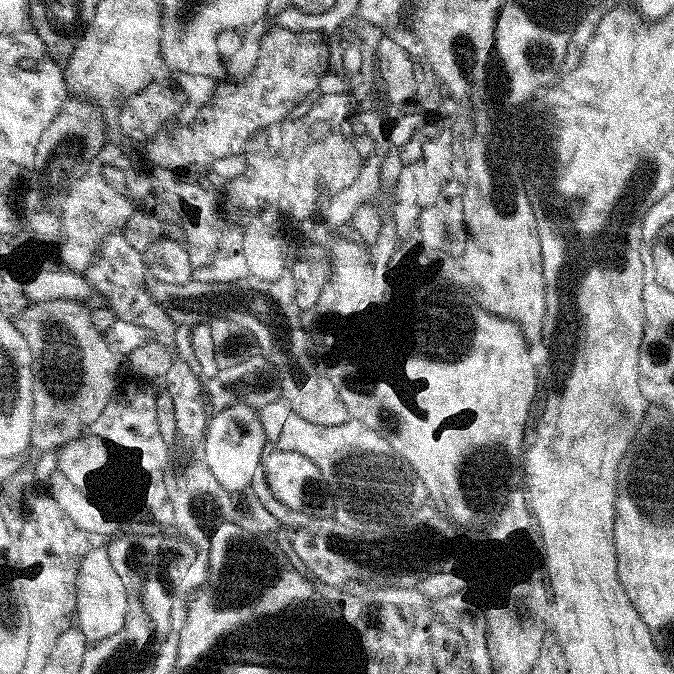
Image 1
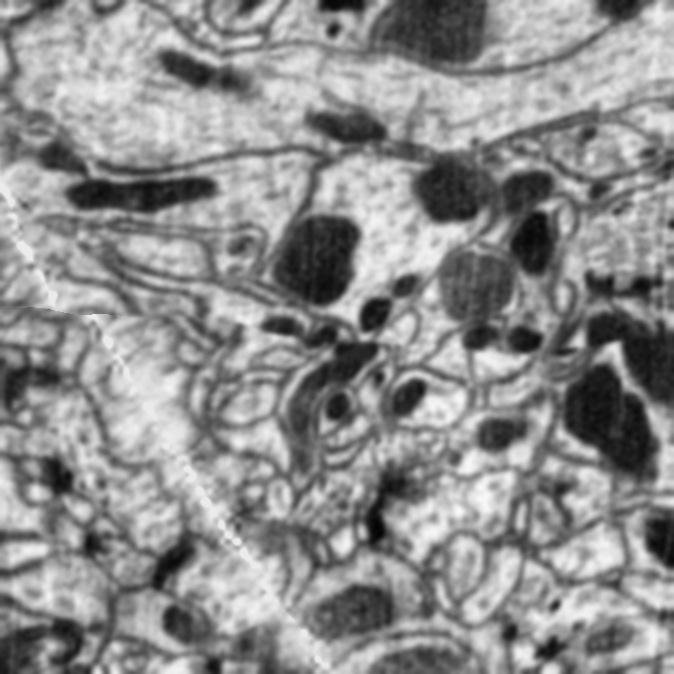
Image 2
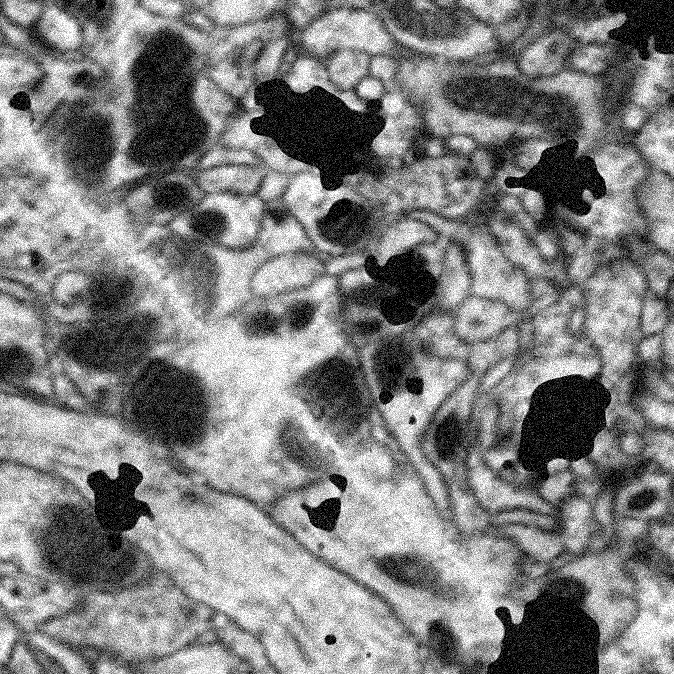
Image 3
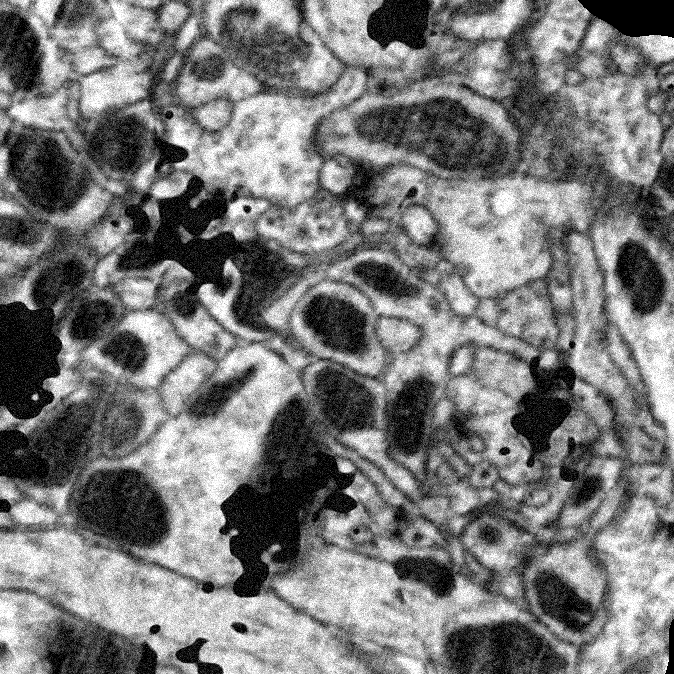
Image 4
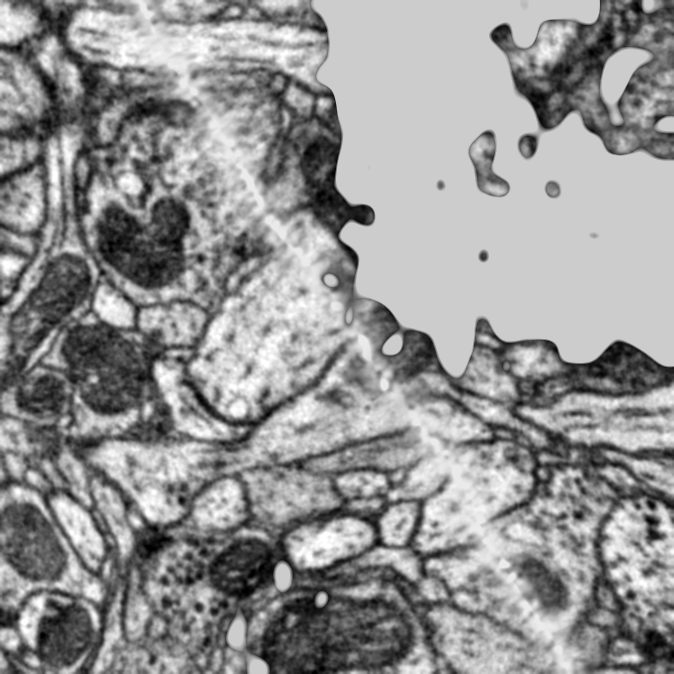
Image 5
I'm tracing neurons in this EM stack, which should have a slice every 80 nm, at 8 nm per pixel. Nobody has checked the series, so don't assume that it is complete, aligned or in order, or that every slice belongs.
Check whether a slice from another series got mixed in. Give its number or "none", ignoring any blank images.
5

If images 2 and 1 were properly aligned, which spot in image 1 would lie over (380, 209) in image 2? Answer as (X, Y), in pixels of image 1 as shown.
(477, 385)

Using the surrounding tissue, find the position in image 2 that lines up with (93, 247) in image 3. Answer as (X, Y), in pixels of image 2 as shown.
(566, 256)

